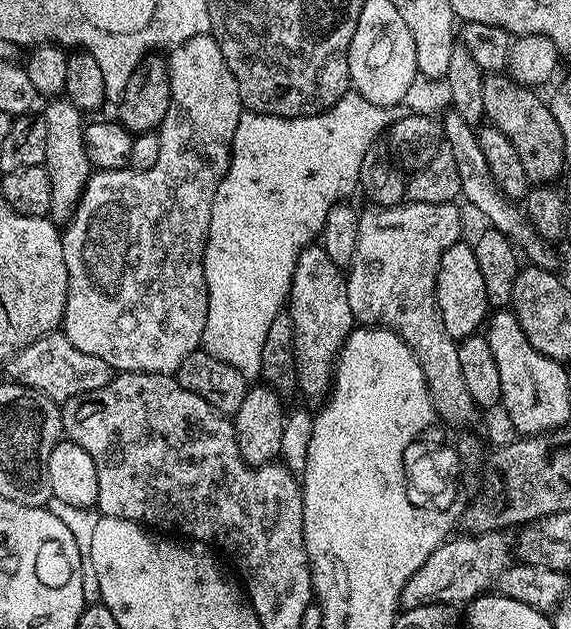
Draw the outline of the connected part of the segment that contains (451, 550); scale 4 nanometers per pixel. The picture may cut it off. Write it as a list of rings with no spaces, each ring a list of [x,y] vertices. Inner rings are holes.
[[[499,532],[480,534],[478,536],[462,536],[452,542],[444,541],[409,576],[405,588],[399,597],[403,610],[411,610],[420,605],[421,600],[445,602],[448,604],[470,604],[494,583],[495,577],[509,565],[509,542]],[[508,554],[508,558],[507,558]]]

